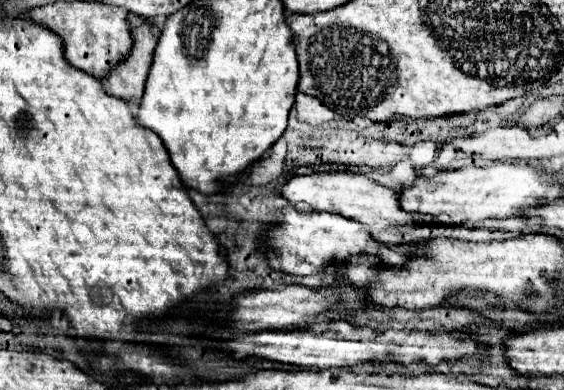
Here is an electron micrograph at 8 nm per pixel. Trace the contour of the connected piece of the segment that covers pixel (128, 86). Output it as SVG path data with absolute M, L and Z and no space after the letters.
M142 23L132 31L134 47L130 57L120 63L108 79L104 79L104 87L110 95L130 101L132 97L140 99L144 93L144 83L148 77L148 69L152 63L152 53L156 47L156 37L152 35L152 23Z

